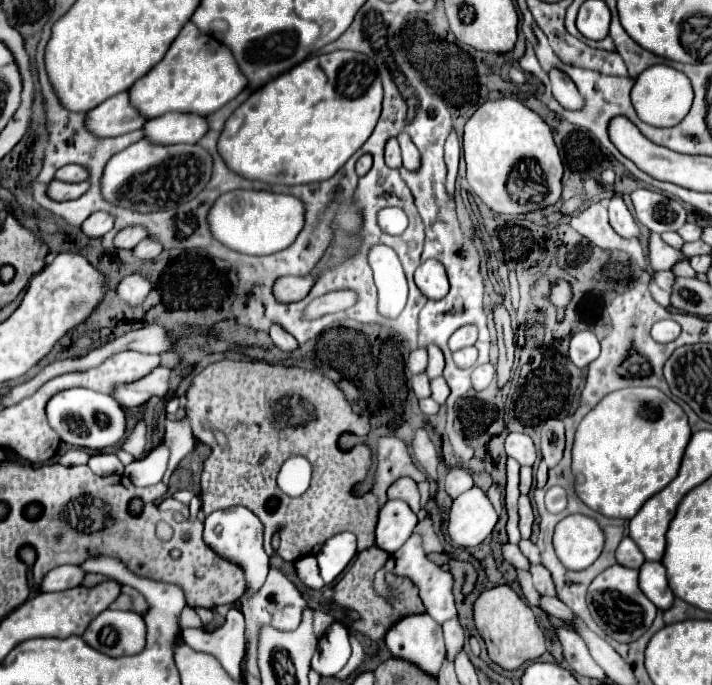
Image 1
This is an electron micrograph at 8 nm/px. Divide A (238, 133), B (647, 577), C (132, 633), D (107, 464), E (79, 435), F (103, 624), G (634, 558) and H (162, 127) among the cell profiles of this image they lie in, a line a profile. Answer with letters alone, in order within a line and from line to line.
A
B
C F
D
E
G
H

